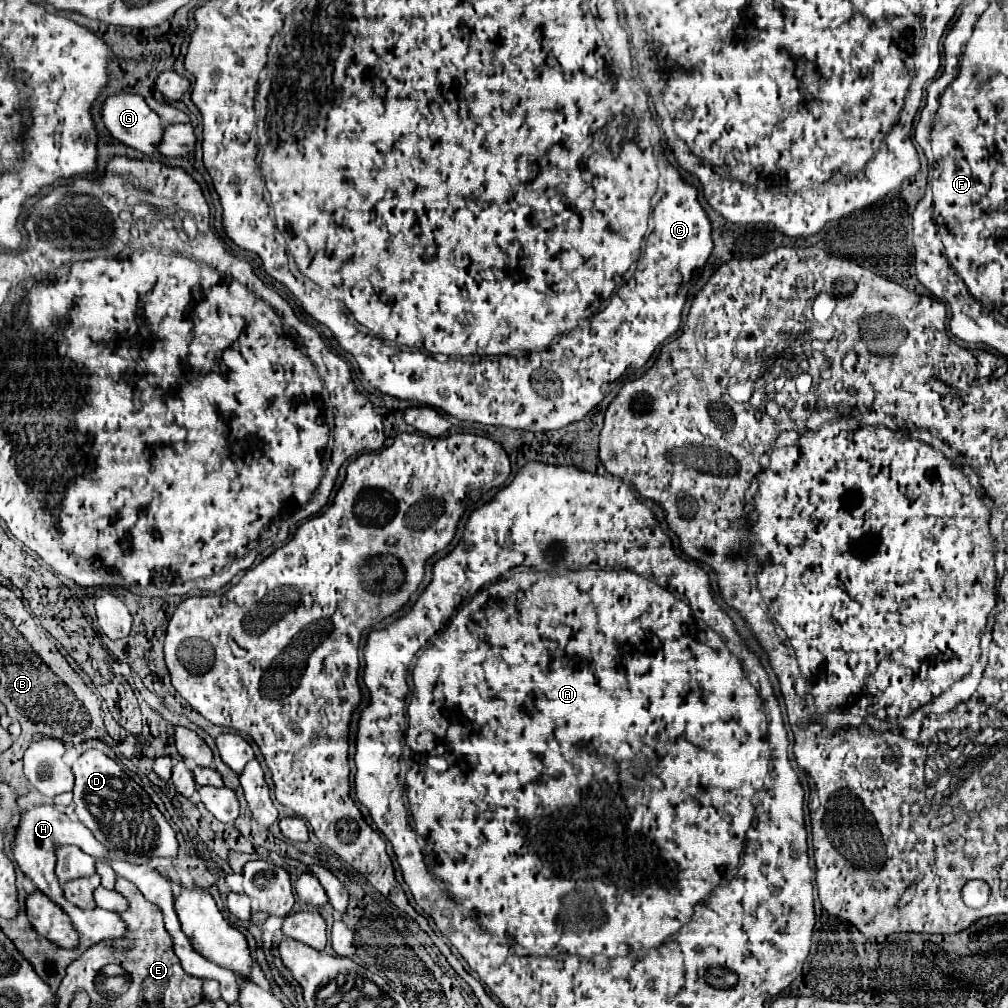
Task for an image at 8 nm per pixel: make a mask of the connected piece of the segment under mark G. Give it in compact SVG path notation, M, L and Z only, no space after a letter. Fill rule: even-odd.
M119 93L119 95L111 95L103 101L101 107L101 119L107 127L107 131L119 139L121 143L125 143L131 149L137 149L145 155L153 155L157 153L157 143L161 141L163 135L163 125L161 119L155 111L149 109L149 105L145 103L145 99L141 95L133 95L133 93Z

